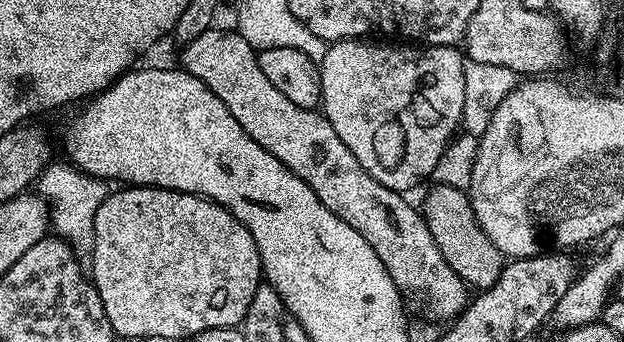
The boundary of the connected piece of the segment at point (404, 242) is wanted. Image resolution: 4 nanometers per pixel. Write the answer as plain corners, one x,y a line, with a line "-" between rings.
212,26
204,34
200,34
200,38
181,49
181,67
194,76
199,76
216,94
216,98
220,98
220,102
224,102
224,106
232,110
232,118
236,118
236,122
244,126
251,138
260,142
260,146
264,146
268,154
280,158
280,162
284,162
284,166
288,166
292,174
299,176
314,191
316,198
320,198
320,202
324,202
324,206
328,206
328,210
336,214
336,218
348,222
348,226
358,232
371,252
375,252
380,262
384,262
399,292
407,297
414,296
415,302
432,319
453,321
468,303
468,285
462,281
460,274
456,274
456,270
452,270
452,266
448,266
448,262
444,262
444,254
440,254
440,246
436,246
421,211
415,205
413,208
403,193
393,192
388,186
376,182
376,178
372,178
368,170
364,170
364,166
356,162
356,154
352,154
352,150
348,150
344,142
340,142
332,122
328,122
321,111
301,108
288,102
288,98
284,98
284,94
280,94
280,90
276,90
272,82
268,82
264,70
260,70
258,52
244,37
239,36
237,31
225,32
218,27

